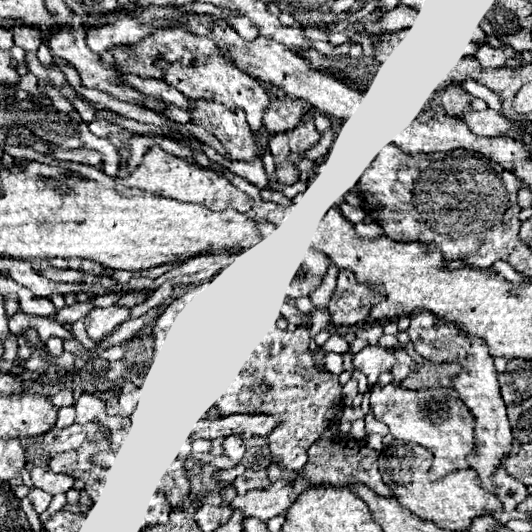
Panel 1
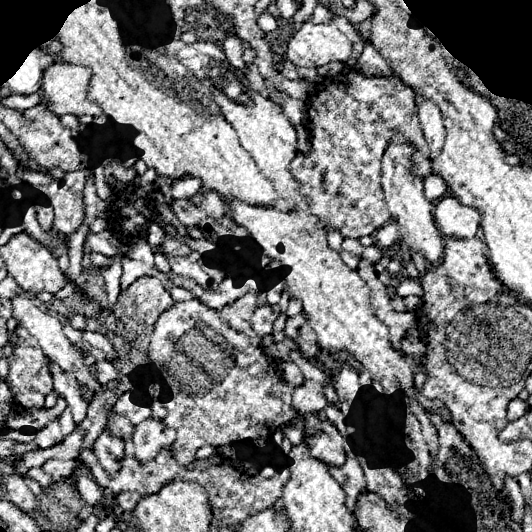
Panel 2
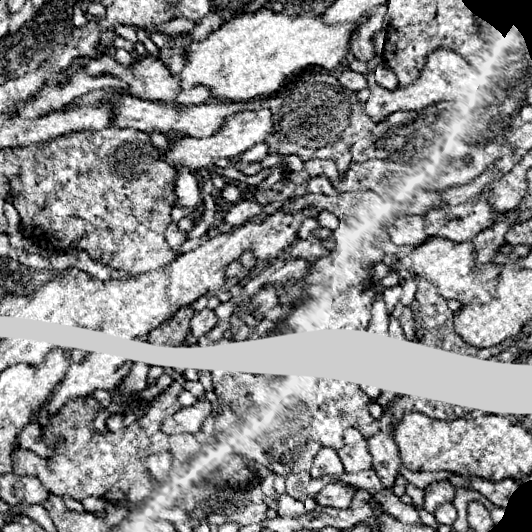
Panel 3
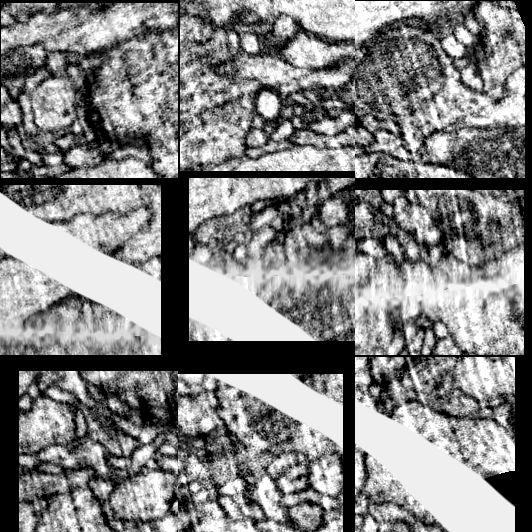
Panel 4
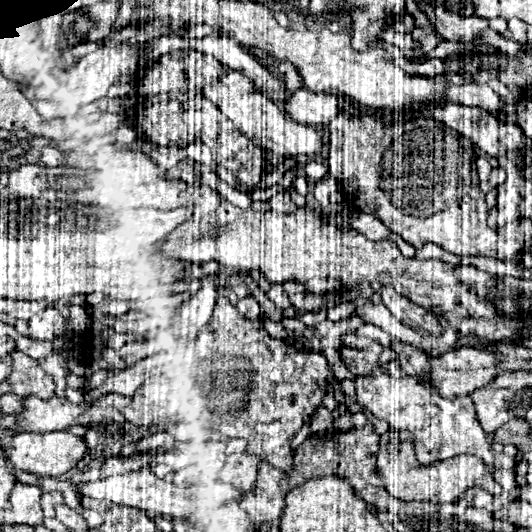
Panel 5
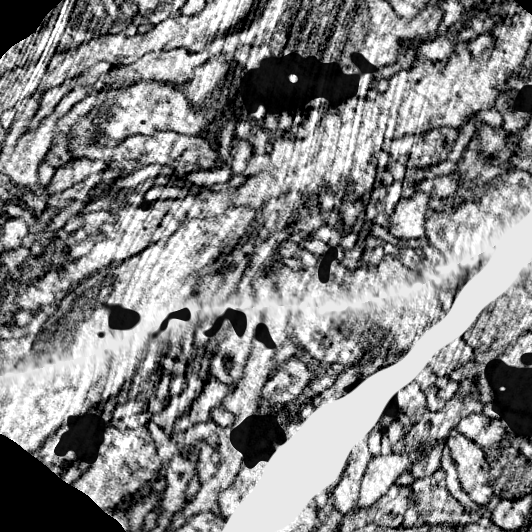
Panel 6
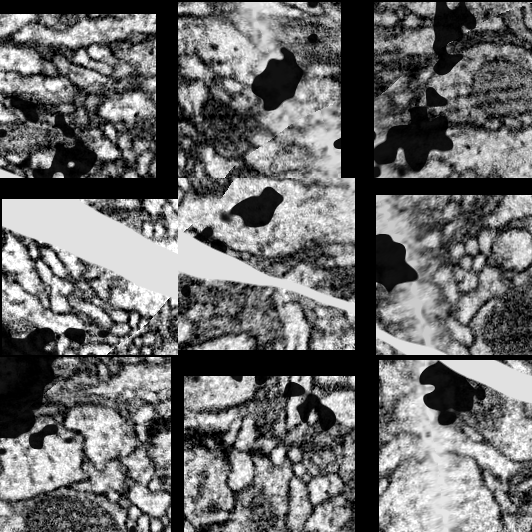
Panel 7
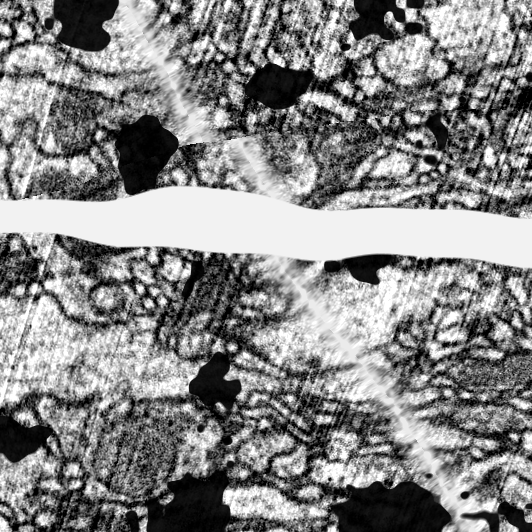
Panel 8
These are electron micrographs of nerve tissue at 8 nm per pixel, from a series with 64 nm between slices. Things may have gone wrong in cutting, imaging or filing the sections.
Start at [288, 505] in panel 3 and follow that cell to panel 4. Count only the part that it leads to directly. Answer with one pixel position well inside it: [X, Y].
[267, 495]

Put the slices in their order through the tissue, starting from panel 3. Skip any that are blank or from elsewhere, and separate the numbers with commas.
3, 4, 2, 5, 6, 1, 8, 7

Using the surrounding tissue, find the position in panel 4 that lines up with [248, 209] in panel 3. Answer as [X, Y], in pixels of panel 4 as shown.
[323, 138]

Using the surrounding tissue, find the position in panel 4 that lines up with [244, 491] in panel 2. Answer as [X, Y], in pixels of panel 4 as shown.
[427, 367]

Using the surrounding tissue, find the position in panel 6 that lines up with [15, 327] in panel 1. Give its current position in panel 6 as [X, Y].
[176, 431]

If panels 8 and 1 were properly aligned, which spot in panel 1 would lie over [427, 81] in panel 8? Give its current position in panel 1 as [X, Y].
[11, 392]

